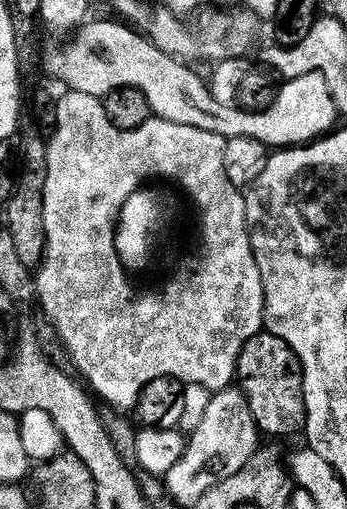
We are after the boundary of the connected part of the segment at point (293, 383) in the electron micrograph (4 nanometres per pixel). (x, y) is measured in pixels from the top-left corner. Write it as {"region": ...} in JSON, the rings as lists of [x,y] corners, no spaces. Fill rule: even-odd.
{"region":[[[257,331],[239,346],[235,361],[236,373],[240,376],[238,388],[248,400],[250,415],[257,430],[264,435],[269,433],[272,437],[284,437],[287,433],[299,434],[303,430],[305,418],[304,379],[292,348],[278,335]]]}

